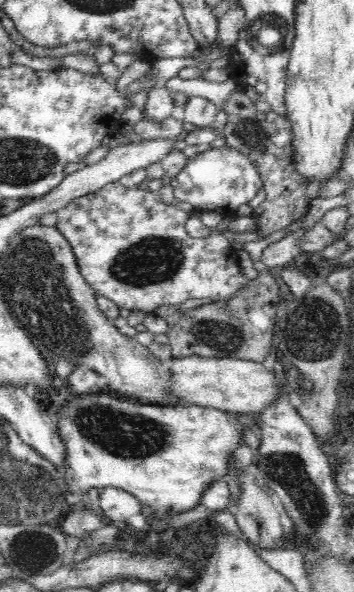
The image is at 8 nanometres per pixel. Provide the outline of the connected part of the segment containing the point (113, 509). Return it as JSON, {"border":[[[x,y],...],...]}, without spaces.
{"border":[[[118,487],[100,489],[99,501],[104,515],[112,521],[127,521],[133,515],[141,513],[142,503],[139,499]]]}

